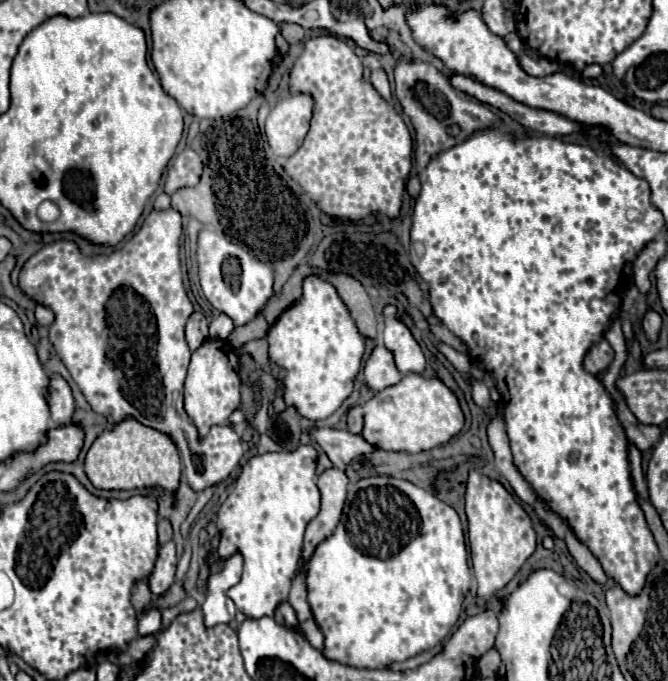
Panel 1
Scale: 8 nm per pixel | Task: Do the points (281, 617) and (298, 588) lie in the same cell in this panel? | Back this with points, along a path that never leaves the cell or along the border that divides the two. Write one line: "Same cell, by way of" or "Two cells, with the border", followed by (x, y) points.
Two cells, with the border (287, 602), (293, 607), (293, 610), (296, 610), (297, 618), (301, 626)

